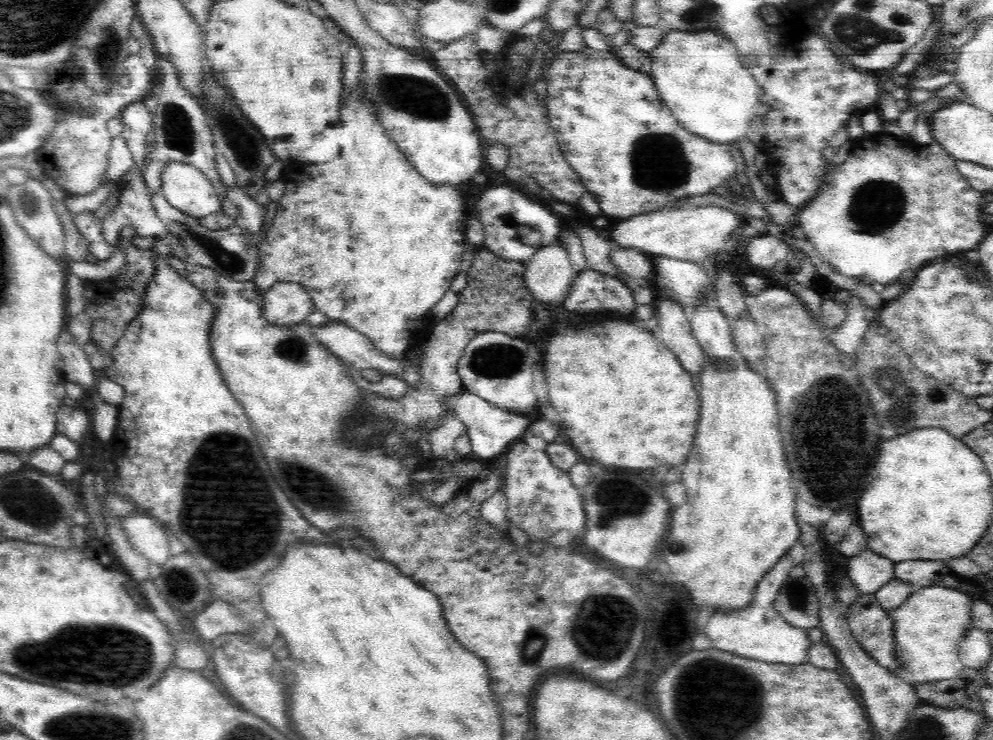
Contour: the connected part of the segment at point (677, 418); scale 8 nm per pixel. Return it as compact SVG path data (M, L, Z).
M630 317L630 320L632 322L610 320L600 326L586 324L580 328L560 330L556 336L552 336L542 362L550 404L562 418L562 434L568 436L574 450L588 462L638 470L656 468L662 464L684 466L692 450L700 416L698 391L694 389L691 374L657 334L640 329L634 323L634 317Z

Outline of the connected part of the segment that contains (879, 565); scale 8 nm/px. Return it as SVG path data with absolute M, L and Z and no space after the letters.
M870 549L849 557L847 572L860 593L875 593L895 578L895 562Z

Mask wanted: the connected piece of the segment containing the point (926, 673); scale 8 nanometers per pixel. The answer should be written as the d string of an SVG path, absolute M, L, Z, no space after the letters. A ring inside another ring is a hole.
M932 585L912 592L902 606L887 612L894 621L895 657L912 685L956 678L964 670L957 648L963 634L973 627L969 618L972 604L974 599L968 593Z

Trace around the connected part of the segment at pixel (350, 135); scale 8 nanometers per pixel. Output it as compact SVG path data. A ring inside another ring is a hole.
M358 90L355 93L352 93L347 98L346 104L340 108L340 112L342 112L342 114L340 114L342 120L342 122L340 122L340 124L342 124L342 134L340 134L340 142L338 142L338 146L342 146L342 148L340 148L340 155L342 156L340 156L336 162L326 162L326 164L310 164L310 162L306 162L306 164L304 164L304 168L302 168L302 172L300 172L302 176L298 176L300 180L285 182L286 190L278 201L278 208L272 220L273 225L270 226L270 228L268 228L266 231L265 239L257 244L260 264L258 264L253 281L256 283L256 289L258 289L258 291L260 291L262 294L264 294L271 286L274 286L274 284L278 284L278 282L300 283L311 296L312 302L314 304L313 307L316 311L318 310L318 312L322 312L322 314L327 315L327 317L330 318L332 322L343 322L345 325L352 327L354 330L364 333L364 336L371 339L373 345L376 348L380 348L382 351L384 351L384 354L387 354L392 358L397 358L398 360L403 360L406 357L406 350L424 346L426 336L433 326L428 325L428 323L423 320L423 317L428 314L428 312L431 312L432 308L434 308L434 304L438 304L446 292L450 291L452 279L458 274L458 270L461 267L463 261L462 256L464 256L464 252L467 250L467 248L464 248L464 244L468 242L464 234L465 218L468 216L468 214L464 214L464 208L466 208L466 206L464 206L464 198L460 194L460 191L458 191L458 186L450 186L450 188L448 188L447 184L438 184L438 186L432 186L432 184L428 184L428 182L426 182L425 178L422 178L422 175L407 161L404 153L398 148L398 146L396 146L396 143L392 142L392 140L387 137L387 134L385 133L385 130L382 129L380 122L376 122L378 119L374 117L373 106L371 105L371 102L365 98L365 94L363 94L363 92Z

